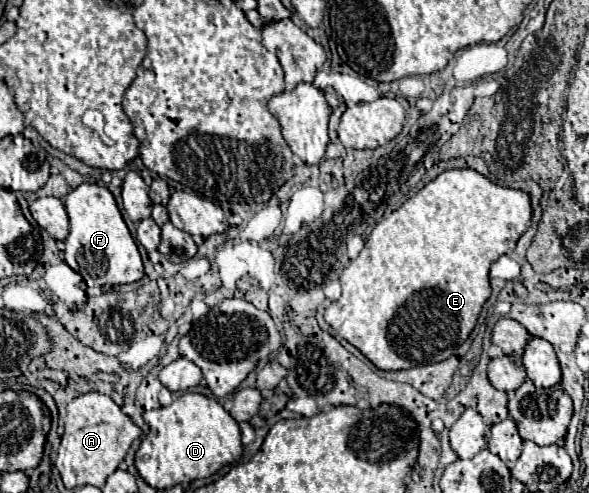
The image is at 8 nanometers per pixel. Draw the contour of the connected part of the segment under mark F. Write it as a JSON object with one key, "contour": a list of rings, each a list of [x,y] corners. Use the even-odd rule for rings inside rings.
{"contour":[[[82,183],[64,197],[64,205],[70,217],[70,233],[64,241],[64,261],[84,277],[88,287],[134,283],[144,277],[138,247],[112,193],[104,185]]]}

